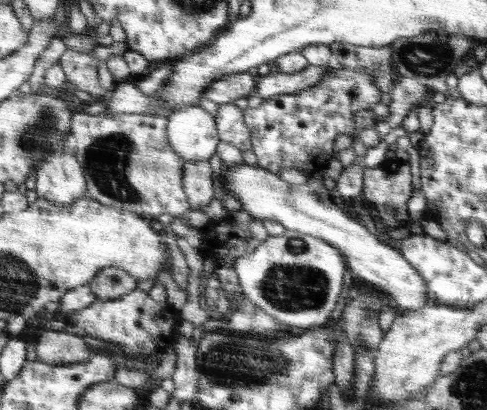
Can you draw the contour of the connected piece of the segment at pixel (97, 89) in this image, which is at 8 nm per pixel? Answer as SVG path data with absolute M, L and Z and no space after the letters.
M69 48L57 62L64 71L66 86L84 90L95 100L107 96L105 88L98 81L97 60L90 54Z

